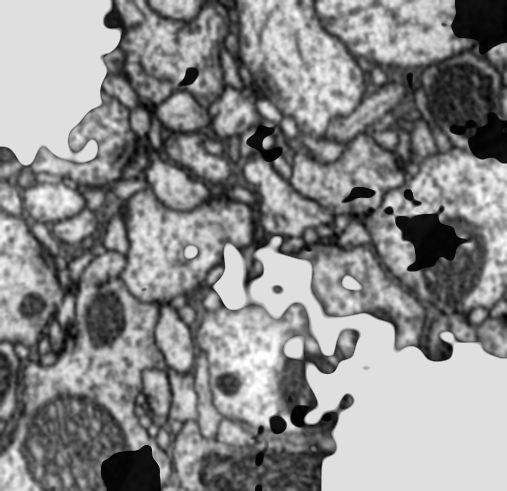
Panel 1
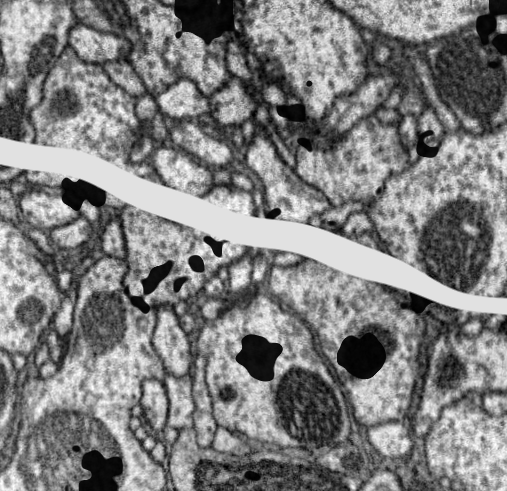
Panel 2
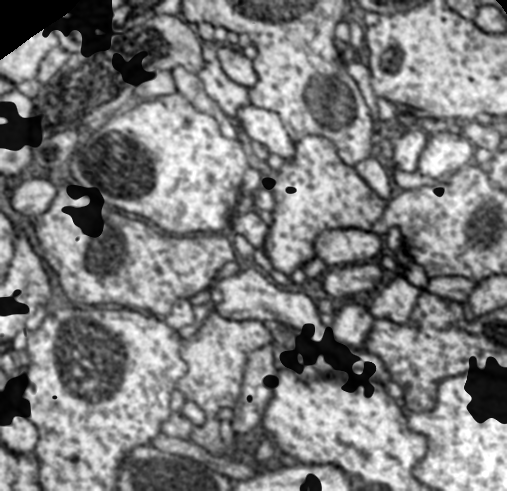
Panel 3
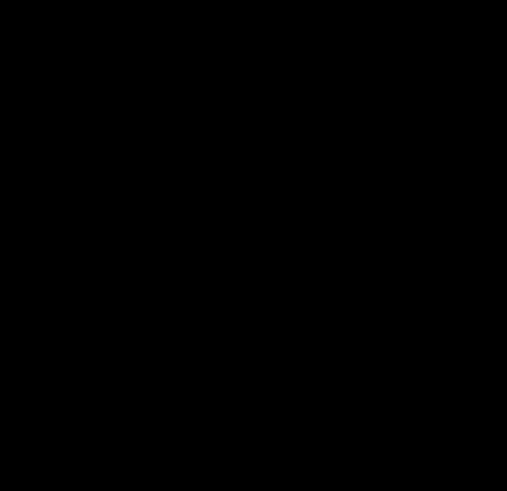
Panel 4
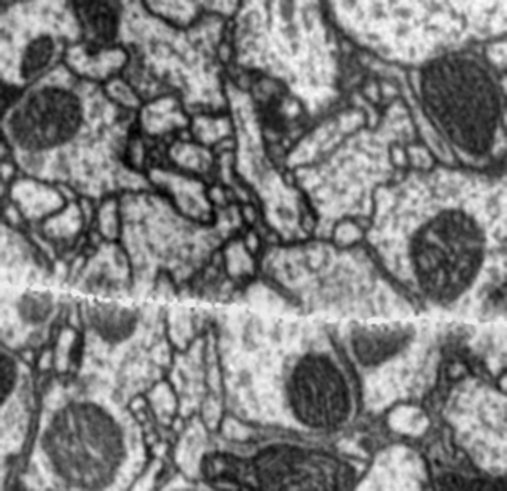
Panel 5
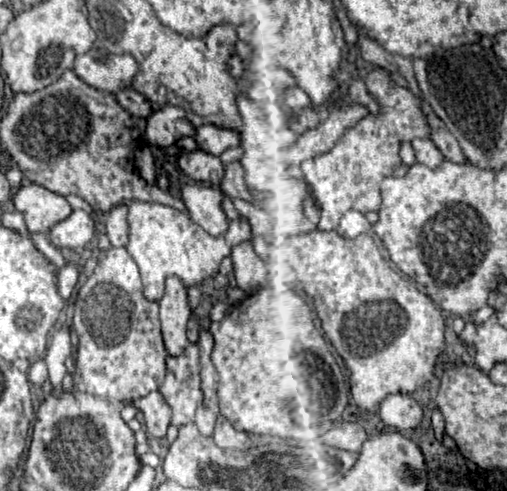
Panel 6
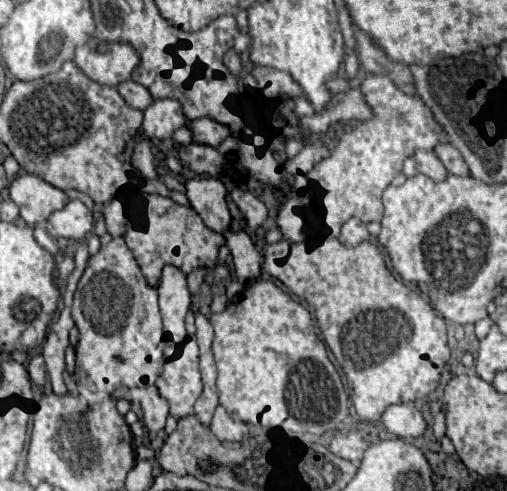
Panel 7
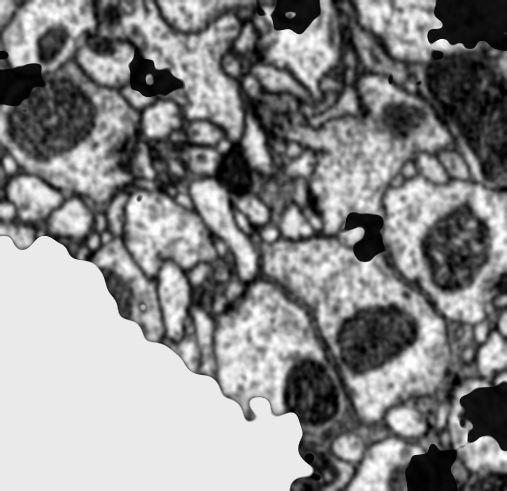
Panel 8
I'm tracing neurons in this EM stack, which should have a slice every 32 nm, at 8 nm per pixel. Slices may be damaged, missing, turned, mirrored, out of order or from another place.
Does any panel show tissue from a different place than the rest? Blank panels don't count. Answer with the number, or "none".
none

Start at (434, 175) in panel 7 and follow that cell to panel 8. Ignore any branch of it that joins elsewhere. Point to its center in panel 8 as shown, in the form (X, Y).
(427, 166)

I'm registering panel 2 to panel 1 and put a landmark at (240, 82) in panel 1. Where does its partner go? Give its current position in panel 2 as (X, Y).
(244, 67)

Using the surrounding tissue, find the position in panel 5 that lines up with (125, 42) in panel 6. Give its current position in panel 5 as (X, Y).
(117, 33)

